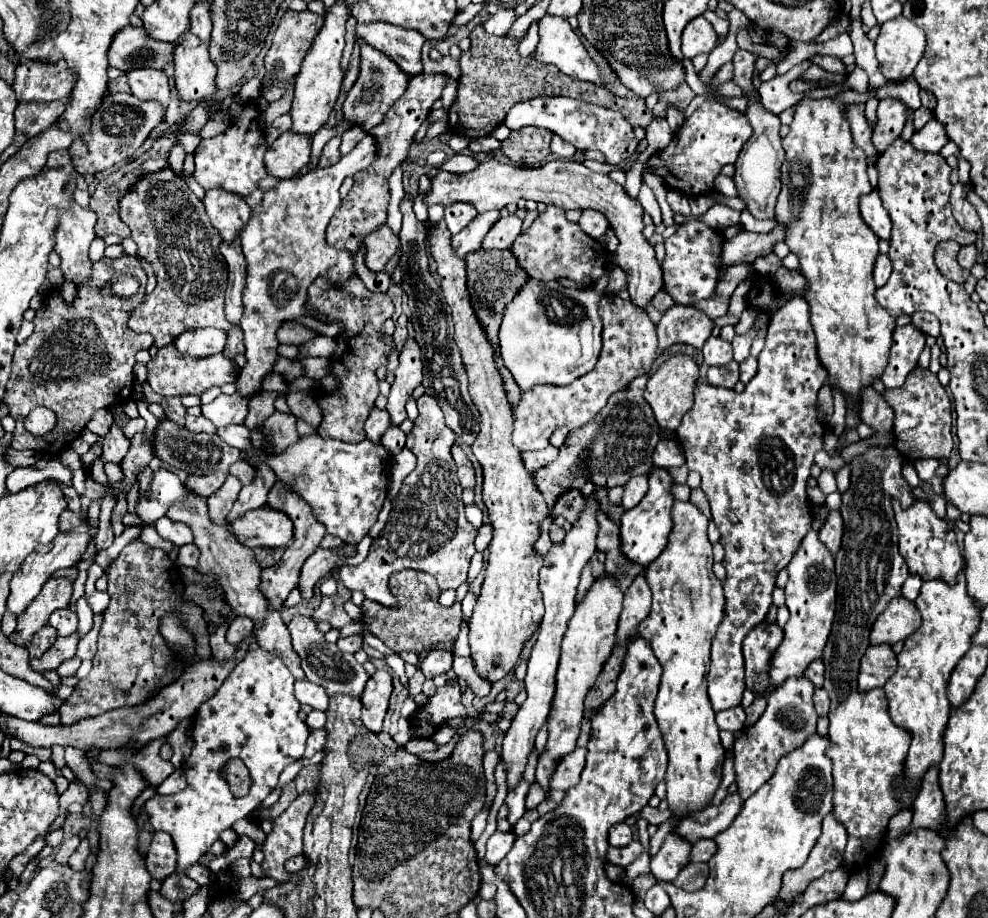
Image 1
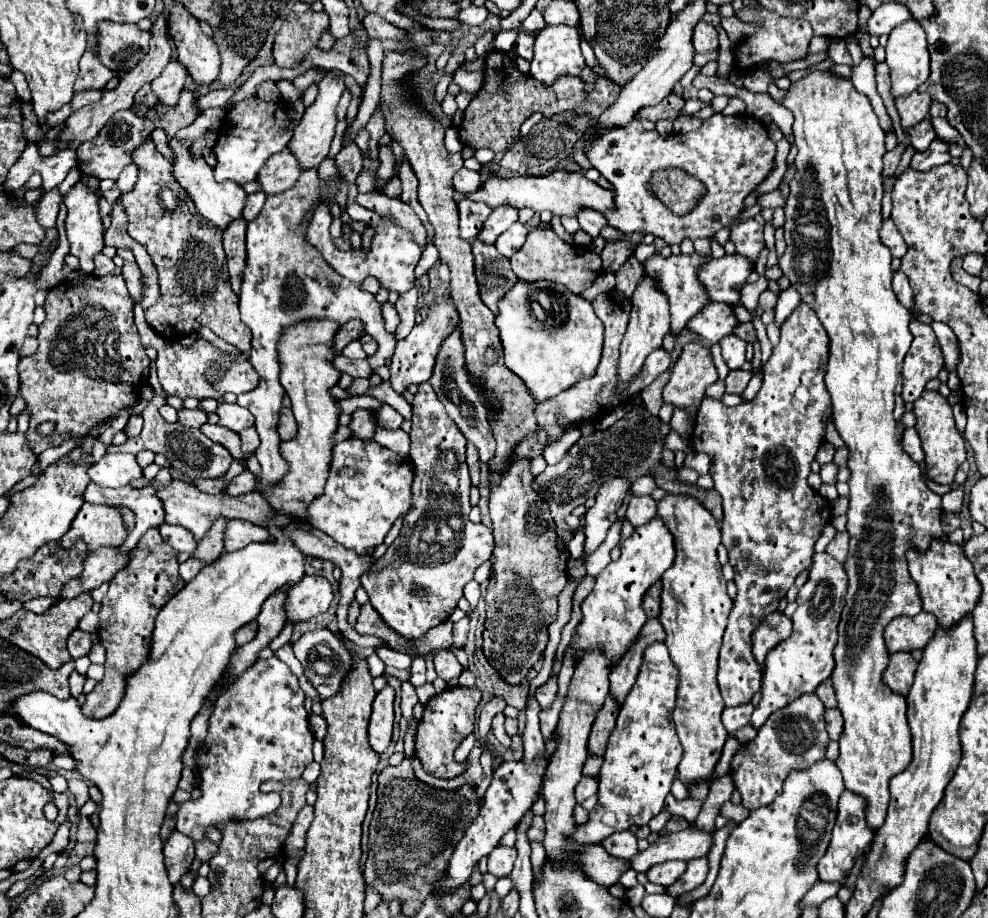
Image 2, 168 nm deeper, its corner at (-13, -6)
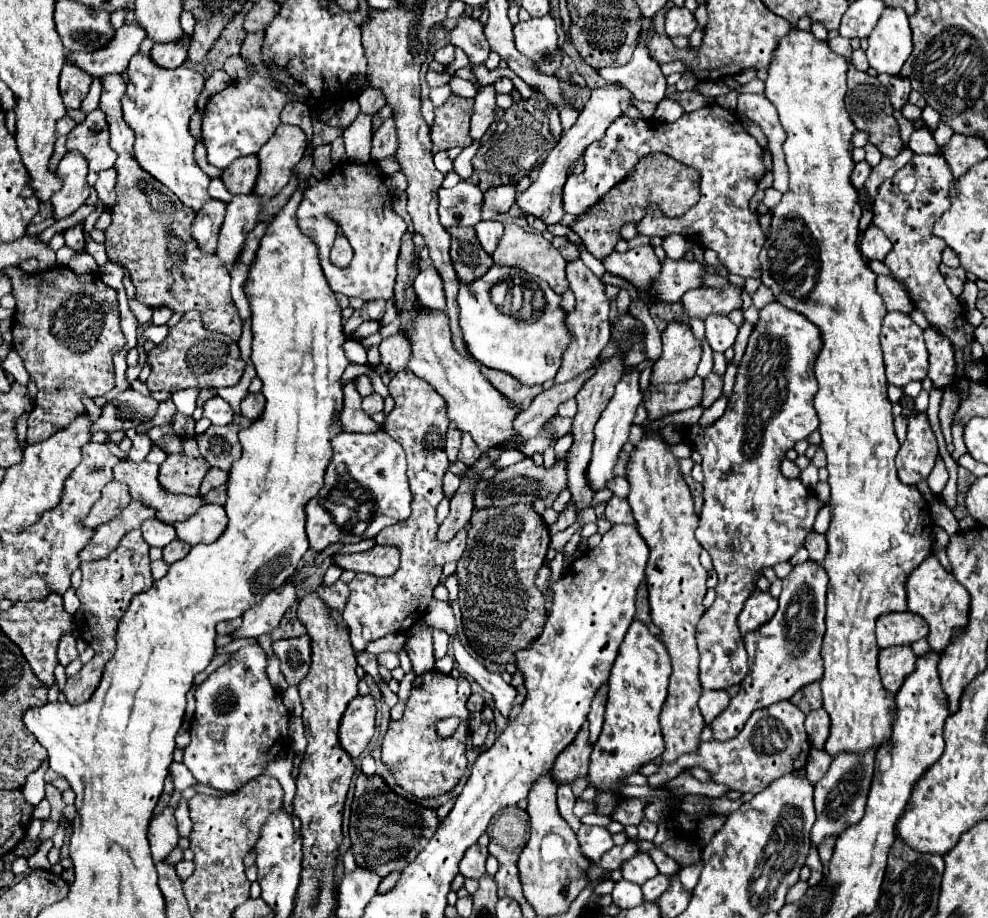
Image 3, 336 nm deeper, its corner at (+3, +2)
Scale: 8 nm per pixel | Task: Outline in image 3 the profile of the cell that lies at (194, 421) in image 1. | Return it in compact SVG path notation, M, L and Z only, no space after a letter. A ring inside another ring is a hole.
M236 415L230 425L224 425L224 427L212 425L204 435L196 437L200 445L200 453L210 467L218 467L222 471L230 469L230 463L236 461L242 453L238 431L248 425L250 421L244 415Z

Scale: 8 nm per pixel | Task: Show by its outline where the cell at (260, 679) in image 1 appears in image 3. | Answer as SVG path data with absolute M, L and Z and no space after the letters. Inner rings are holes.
M258 645L240 647L222 667L218 667L196 691L196 713L190 727L190 745L184 749L182 763L198 779L198 783L210 785L220 791L238 791L246 781L258 777L264 765L284 749L282 741L288 739L288 709L282 703L280 693L270 685L266 675L266 653Z

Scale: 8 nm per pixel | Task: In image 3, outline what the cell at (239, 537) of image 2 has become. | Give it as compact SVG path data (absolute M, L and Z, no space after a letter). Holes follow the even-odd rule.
M202 505L192 517L186 521L176 521L172 527L176 529L176 539L188 545L198 543L214 543L220 533L224 533L224 525L228 517L220 505Z

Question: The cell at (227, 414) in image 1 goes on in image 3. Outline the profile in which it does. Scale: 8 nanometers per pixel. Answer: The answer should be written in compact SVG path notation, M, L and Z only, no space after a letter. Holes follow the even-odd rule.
M214 397L204 403L204 417L212 421L212 425L228 425L234 417L232 407L222 397Z

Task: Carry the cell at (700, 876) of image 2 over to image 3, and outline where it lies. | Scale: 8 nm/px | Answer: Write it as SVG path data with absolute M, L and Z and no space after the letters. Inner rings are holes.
M656 875L652 879L648 879L644 885L642 885L642 895L644 895L644 901L656 901L656 897L660 897L660 893L664 893L664 889L668 887L668 877L666 875Z

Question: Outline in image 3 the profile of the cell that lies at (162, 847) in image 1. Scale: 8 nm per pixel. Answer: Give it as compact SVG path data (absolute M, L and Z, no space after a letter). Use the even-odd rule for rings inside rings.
M166 807L160 815L154 815L148 829L148 841L154 863L160 863L178 845L178 831L172 807Z

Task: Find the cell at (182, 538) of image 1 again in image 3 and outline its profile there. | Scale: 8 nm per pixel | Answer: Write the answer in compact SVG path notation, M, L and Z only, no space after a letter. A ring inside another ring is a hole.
M148 519L148 521L144 521L142 527L140 527L140 531L142 531L144 541L146 541L150 547L160 547L160 549L164 549L170 541L176 539L176 533L172 531L172 525L162 523L160 519Z

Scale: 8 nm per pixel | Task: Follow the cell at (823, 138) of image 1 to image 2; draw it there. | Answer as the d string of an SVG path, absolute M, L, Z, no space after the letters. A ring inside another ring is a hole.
M814 71L810 73L808 77L792 83L788 95L784 97L784 101L780 101L784 107L788 107L792 113L794 113L794 143L798 147L798 155L796 155L796 161L794 161L794 167L796 167L796 173L790 181L790 197L784 205L784 211L786 211L786 225L784 225L784 235L786 235L786 253L780 257L780 269L784 275L788 275L790 283L800 291L802 295L802 301L814 309L814 313L818 315L820 323L824 325L828 337L830 337L830 357L828 357L828 367L826 367L826 389L832 397L832 417L834 417L834 425L840 433L840 437L844 439L844 443L848 445L850 449L850 459L848 459L848 467L852 471L852 477L848 481L850 485L850 509L848 509L848 533L850 533L850 551L848 551L848 559L844 563L844 569L846 569L846 575L848 575L848 593L846 593L846 605L842 609L842 619L840 619L840 625L838 625L838 643L834 647L834 659L836 659L836 667L832 671L832 683L834 683L834 691L836 691L836 699L838 699L838 709L842 711L842 717L844 717L844 731L840 735L840 755L836 759L836 767L840 769L842 777L844 777L844 785L848 791L860 795L866 799L866 821L868 821L868 827L876 833L876 829L884 823L886 819L886 809L888 809L888 801L890 801L890 791L888 791L888 783L890 779L900 773L902 769L908 767L908 763L912 761L912 737L910 737L910 727L908 727L908 721L906 721L906 699L894 691L890 691L880 675L882 675L882 669L888 665L888 651L886 651L886 645L884 645L884 629L886 625L898 617L898 615L916 615L922 611L922 599L920 599L920 591L918 591L918 585L914 583L914 579L910 577L910 571L908 571L908 563L906 563L906 551L912 547L912 545L918 545L920 549L926 549L926 545L930 545L930 539L932 537L944 537L944 531L940 527L940 515L942 515L942 507L940 507L940 495L932 493L924 481L922 481L922 473L920 473L920 467L918 463L914 463L902 449L900 445L900 437L902 437L902 431L904 431L904 425L900 421L902 413L904 413L904 401L900 397L900 391L902 391L902 363L904 363L904 357L908 353L908 347L912 343L912 333L908 329L910 321L914 319L912 313L908 313L908 309L904 305L900 305L900 301L896 301L896 295L892 293L892 267L890 267L890 261L892 261L892 253L890 249L880 241L878 237L878 231L880 231L880 225L882 225L882 213L880 213L880 201L882 201L882 157L886 153L884 149L884 131L878 123L878 117L868 101L866 95L858 93L850 79L840 79L840 77L834 77L830 75L828 71Z

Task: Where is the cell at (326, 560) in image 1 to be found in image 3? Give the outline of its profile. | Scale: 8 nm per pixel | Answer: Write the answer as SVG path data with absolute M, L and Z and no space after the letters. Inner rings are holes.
M286 583L268 593L260 605L254 605L242 615L242 625L232 633L234 639L256 639L278 627L282 615L296 601L296 583Z

